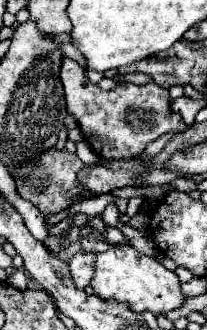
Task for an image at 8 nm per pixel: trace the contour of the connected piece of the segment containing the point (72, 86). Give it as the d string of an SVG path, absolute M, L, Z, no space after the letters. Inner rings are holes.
M62 57L60 79L64 85L68 113L76 117L76 121L80 123L84 141L88 141L92 151L102 159L128 161L136 155L142 155L150 141L170 131L178 133L188 129L180 115L170 113L168 89L162 89L156 83L148 83L148 85L122 83L114 91L102 91L98 85L86 81L84 69L74 59L68 59L68 57Z

